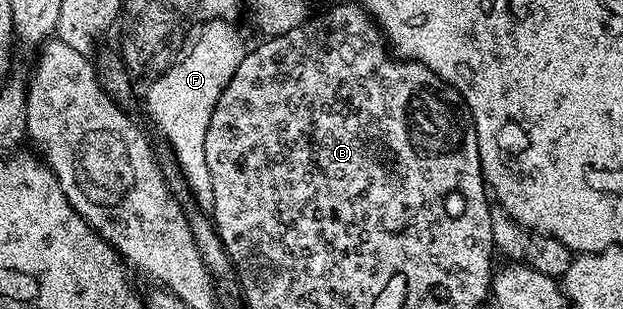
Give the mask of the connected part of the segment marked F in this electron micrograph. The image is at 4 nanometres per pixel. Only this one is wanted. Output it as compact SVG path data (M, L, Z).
M212 19L199 24L188 38L182 54L162 74L155 76L146 91L148 113L170 145L177 170L201 211L210 213L214 191L206 164L206 131L210 117L230 78L245 59L245 46L229 20Z

